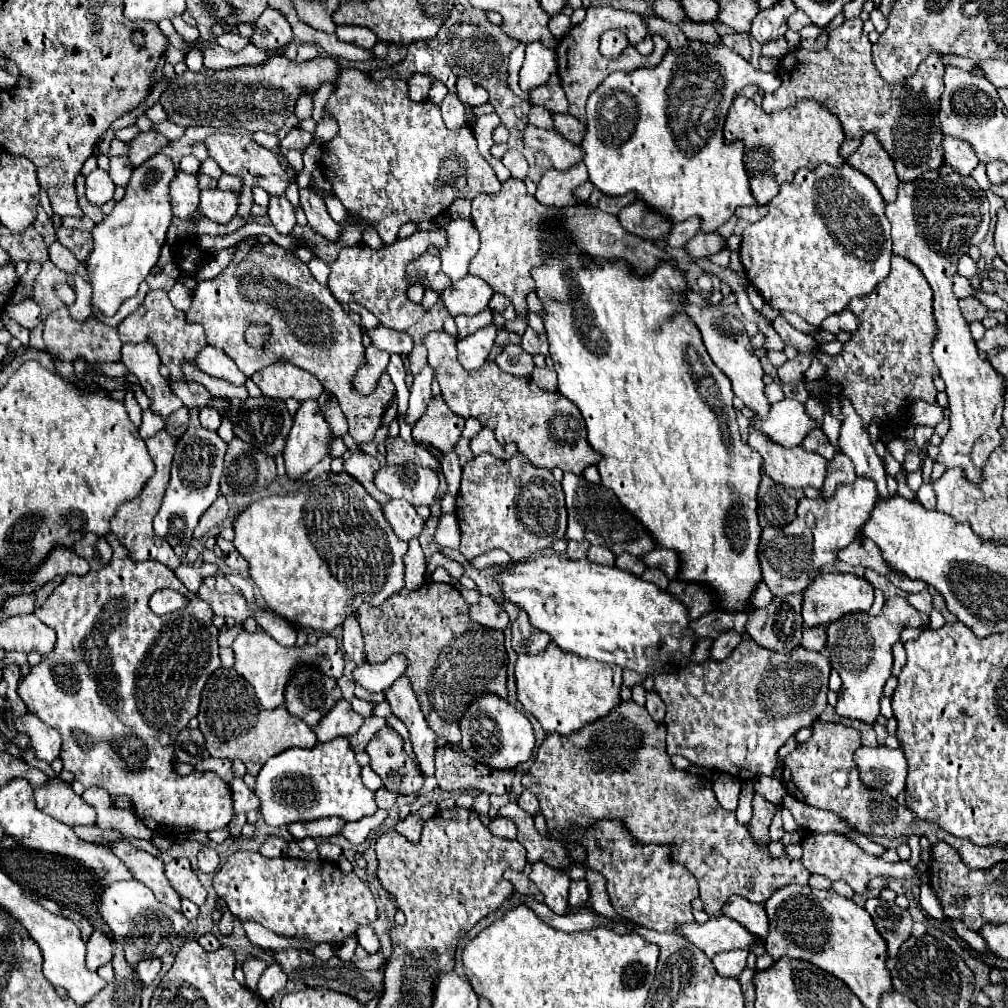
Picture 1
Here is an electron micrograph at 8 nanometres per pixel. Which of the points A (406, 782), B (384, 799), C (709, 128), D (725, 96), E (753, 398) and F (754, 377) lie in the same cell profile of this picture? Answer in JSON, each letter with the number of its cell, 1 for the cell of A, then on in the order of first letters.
{"A":1,"B":2,"C":3,"D":3,"E":4,"F":4}

